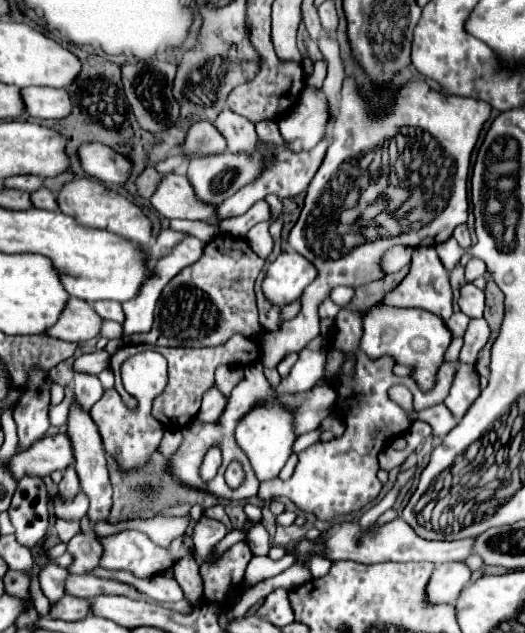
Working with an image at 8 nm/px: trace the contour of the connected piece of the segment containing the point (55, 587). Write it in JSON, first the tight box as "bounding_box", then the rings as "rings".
{"bounding_box":[36,558,66,604],"rings":[[[36,558],[36,562],[44,566],[44,570],[42,570],[40,576],[38,576],[40,586],[42,586],[42,592],[44,592],[44,596],[50,600],[50,604],[56,604],[60,598],[66,596],[66,590],[64,590],[66,570],[64,570],[64,568],[58,568],[58,566],[56,566],[54,562],[50,562],[50,560]]]}

